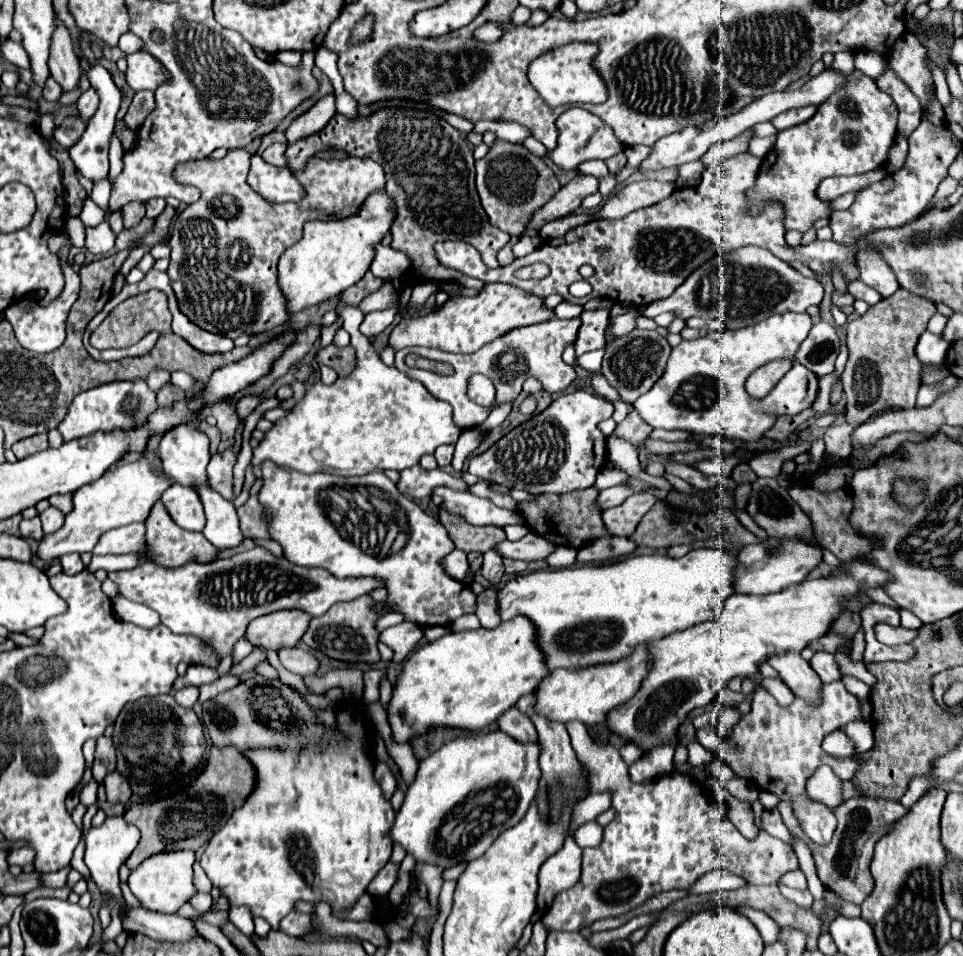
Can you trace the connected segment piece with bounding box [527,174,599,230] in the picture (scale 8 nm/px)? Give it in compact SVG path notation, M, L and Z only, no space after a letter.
M585 174L575 176L567 186L563 186L555 194L555 198L551 202L547 202L543 208L539 208L539 212L535 212L535 216L533 216L531 224L527 224L527 228L539 230L549 220L557 220L569 212L575 212L581 206L583 198L589 194L595 194L597 190L599 190L599 178L585 176Z

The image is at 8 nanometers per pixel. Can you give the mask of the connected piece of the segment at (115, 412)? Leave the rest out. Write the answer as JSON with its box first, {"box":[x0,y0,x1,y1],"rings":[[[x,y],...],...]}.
{"box":[59,380,159,442],"rings":[[[115,380],[111,384],[101,384],[77,394],[59,424],[59,432],[63,434],[65,442],[69,442],[97,430],[109,432],[111,428],[129,428],[131,424],[139,424],[139,420],[147,420],[147,416],[157,406],[159,404],[155,400],[155,392],[145,384],[145,380]]]}

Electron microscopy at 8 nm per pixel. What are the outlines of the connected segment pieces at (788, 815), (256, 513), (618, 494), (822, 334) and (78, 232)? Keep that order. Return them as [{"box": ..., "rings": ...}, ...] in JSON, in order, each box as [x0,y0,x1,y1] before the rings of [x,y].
[{"box":[777,796,907,904],"rings":[[[857,796],[857,798],[845,800],[835,810],[835,814],[839,818],[839,826],[835,830],[831,844],[819,846],[819,844],[811,844],[811,840],[807,840],[807,836],[803,836],[803,832],[799,832],[791,804],[779,802],[777,810],[781,812],[783,822],[789,828],[789,832],[795,838],[803,840],[805,844],[809,842],[807,846],[813,854],[817,876],[823,882],[823,886],[837,892],[845,902],[853,902],[853,904],[861,904],[871,894],[869,892],[869,862],[873,858],[875,842],[893,826],[895,820],[899,820],[901,816],[907,814],[907,808],[903,808],[899,802],[893,802],[893,800],[881,800],[881,798],[869,798],[869,796]]]},{"box":[237,496,267,538],"rings":[[[249,496],[249,500],[237,508],[237,514],[245,538],[267,538],[267,524],[263,524],[263,508],[259,508],[257,496]]]},{"box":[597,486,635,510],"rings":[[[613,486],[613,488],[607,488],[607,490],[601,490],[599,492],[599,498],[597,498],[597,504],[601,506],[601,510],[607,510],[609,506],[617,506],[617,504],[623,504],[623,500],[627,500],[631,494],[635,494],[635,490],[631,486]]]},{"box":[795,322,839,376],"rings":[[[827,322],[813,324],[809,336],[799,346],[795,360],[815,372],[817,376],[831,374],[835,370],[835,358],[839,354],[839,336],[837,330]]]},{"box":[65,216,85,248],"rings":[[[69,216],[65,222],[66,232],[74,247],[82,248],[85,245],[85,226],[78,216]]]}]

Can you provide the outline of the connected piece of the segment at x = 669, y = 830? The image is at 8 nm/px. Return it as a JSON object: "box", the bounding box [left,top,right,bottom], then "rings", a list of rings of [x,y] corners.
{"box":[541,720,799,932],"rings":[[[573,720],[573,722],[567,722],[565,726],[567,726],[567,732],[569,732],[569,736],[571,736],[571,746],[573,746],[577,758],[583,760],[583,764],[587,764],[587,768],[591,768],[591,772],[595,772],[595,792],[601,792],[601,790],[611,790],[611,792],[615,792],[615,796],[613,796],[613,808],[615,808],[617,814],[615,814],[615,818],[603,828],[603,840],[601,840],[601,844],[595,846],[595,848],[585,848],[585,850],[583,850],[583,868],[581,868],[581,878],[579,878],[579,882],[577,882],[573,888],[565,890],[565,892],[559,892],[559,896],[555,896],[551,908],[549,908],[547,914],[543,916],[541,922],[547,926],[547,932],[553,932],[553,930],[579,932],[583,926],[589,928],[595,920],[615,918],[615,916],[627,914],[629,910],[633,910],[635,906],[643,904],[647,898],[651,898],[651,896],[655,896],[655,894],[661,894],[661,892],[667,892],[667,890],[675,890],[675,888],[685,890],[685,888],[689,888],[697,878],[701,878],[703,874],[713,872],[713,870],[727,870],[727,872],[733,872],[733,874],[741,876],[747,884],[757,886],[763,884],[777,884],[779,878],[781,878],[785,872],[797,870],[797,868],[799,868],[797,856],[795,856],[793,848],[787,846],[785,842],[781,842],[781,840],[769,836],[767,832],[759,832],[759,836],[757,836],[755,840],[745,840],[745,838],[741,836],[741,832],[731,824],[731,820],[727,818],[727,814],[721,810],[721,806],[717,806],[717,802],[713,802],[713,800],[709,800],[705,794],[701,794],[701,786],[699,786],[697,782],[693,782],[687,774],[677,774],[677,772],[673,772],[673,774],[661,776],[661,778],[657,778],[657,780],[651,780],[651,782],[647,782],[647,784],[631,784],[631,782],[627,780],[627,764],[621,760],[621,756],[617,756],[619,750],[617,750],[613,744],[591,744],[591,736],[587,734],[587,726],[585,726],[583,722]]]}

